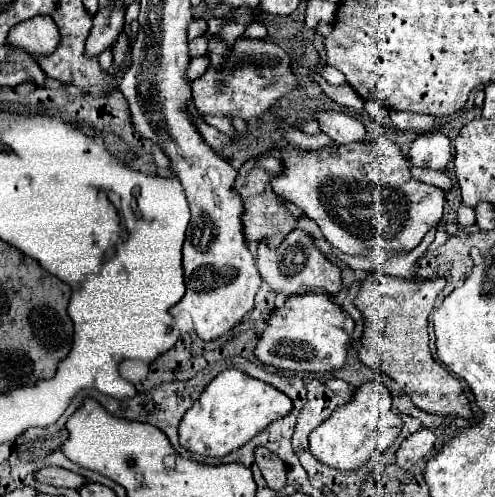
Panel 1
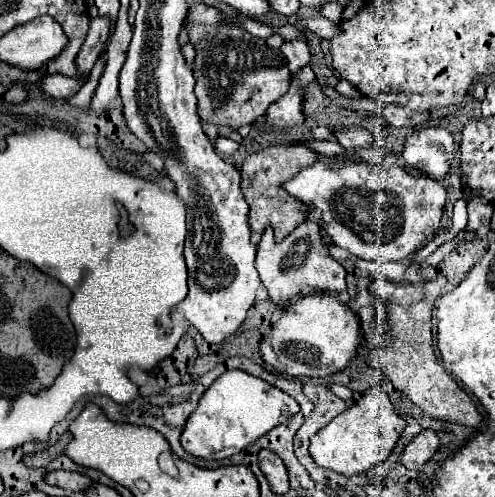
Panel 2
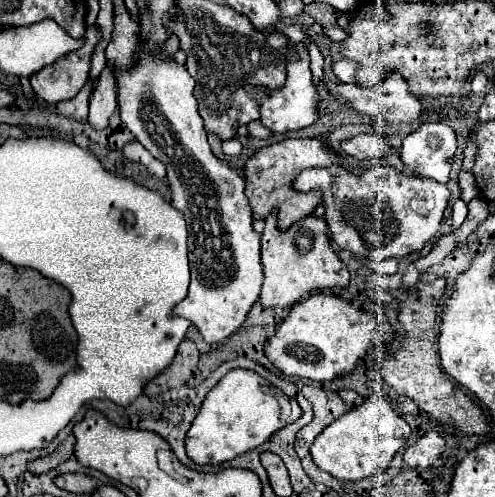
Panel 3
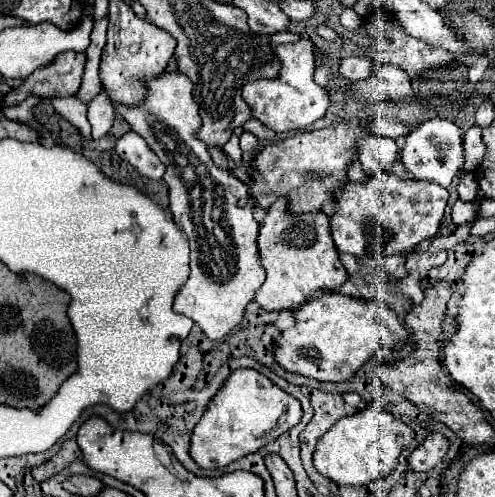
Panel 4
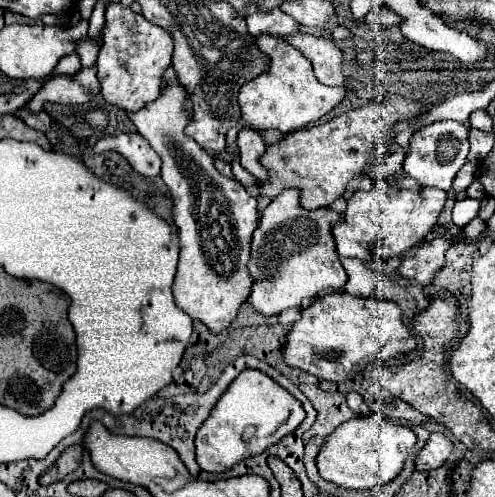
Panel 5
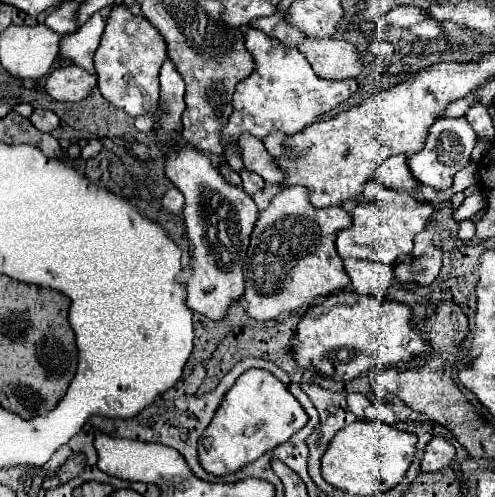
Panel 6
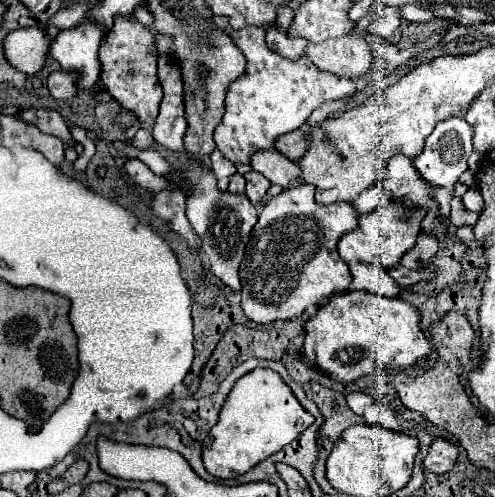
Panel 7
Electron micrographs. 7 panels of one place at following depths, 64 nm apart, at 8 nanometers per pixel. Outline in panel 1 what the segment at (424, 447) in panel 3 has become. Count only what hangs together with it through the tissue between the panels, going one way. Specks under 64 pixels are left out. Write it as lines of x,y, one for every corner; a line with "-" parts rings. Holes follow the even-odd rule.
420,428
418,432
410,434
396,452
396,464
404,470
412,468
412,464
426,458
436,442
436,436
430,428

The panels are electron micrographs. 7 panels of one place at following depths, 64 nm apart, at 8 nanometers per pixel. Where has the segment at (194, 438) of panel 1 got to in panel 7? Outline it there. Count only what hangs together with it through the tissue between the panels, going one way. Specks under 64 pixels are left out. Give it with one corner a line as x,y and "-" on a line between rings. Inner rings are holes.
254,368
234,384
220,410
218,424
210,428
208,448
206,442
202,444
204,468
216,478
236,478
238,474
254,468
264,458
282,450
312,422
314,418
300,406
296,396
292,396
292,390
276,372

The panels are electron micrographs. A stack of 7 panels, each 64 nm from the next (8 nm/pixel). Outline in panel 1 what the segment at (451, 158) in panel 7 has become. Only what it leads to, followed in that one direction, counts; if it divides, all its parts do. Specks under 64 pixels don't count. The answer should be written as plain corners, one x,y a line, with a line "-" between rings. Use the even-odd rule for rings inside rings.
422,134
410,146
410,162
414,166
428,166
444,170
452,158
450,140
444,134

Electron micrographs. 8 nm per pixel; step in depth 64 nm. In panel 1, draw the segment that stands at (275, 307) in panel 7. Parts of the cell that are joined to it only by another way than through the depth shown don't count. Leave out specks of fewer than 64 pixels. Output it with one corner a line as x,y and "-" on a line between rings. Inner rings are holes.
302,230
290,232
284,238
284,242
274,250
270,250
264,242
260,242
256,268
262,276
262,280
266,280
274,292
284,292
286,296
302,294
302,292
326,292
328,296
336,296
340,292
338,266
328,262
322,256
322,252
318,248
314,248
312,238
308,234
304,234

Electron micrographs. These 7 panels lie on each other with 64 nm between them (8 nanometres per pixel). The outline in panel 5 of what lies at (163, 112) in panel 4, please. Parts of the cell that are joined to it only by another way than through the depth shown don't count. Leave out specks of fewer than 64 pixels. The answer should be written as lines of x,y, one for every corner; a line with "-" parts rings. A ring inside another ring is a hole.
162,82
160,96
156,102
148,104
148,108
142,108
140,112
128,112
128,118
136,126
138,134
148,140
148,144
154,148
154,152
162,158
162,180
170,188
172,194
172,216
174,224
178,226
180,236
180,264
178,274
174,280
174,300
176,306
182,308
188,316
202,322
210,332
218,334
226,330
232,320
236,318
240,306
248,300
252,292
252,276
248,272
248,260
250,260
250,244
252,234
258,228
258,210
256,210
256,198
246,192
246,188
234,180
222,176
214,168
214,160
200,144
196,144
190,136
184,134
184,128
188,122
192,122
192,102
188,100
188,90
180,82

